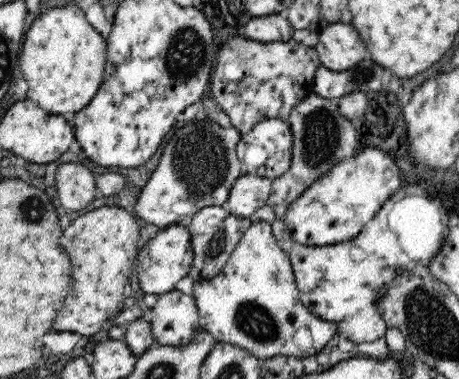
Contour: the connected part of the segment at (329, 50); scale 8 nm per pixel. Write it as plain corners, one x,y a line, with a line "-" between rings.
341,22
321,30
314,48
321,64
334,72
342,72
358,65
367,55
359,33
351,25
343,25

